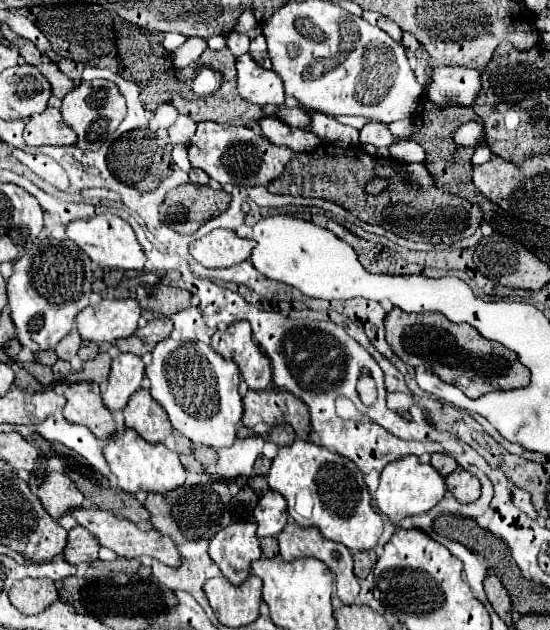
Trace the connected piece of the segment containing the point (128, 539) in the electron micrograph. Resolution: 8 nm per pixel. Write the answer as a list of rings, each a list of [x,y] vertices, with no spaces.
[[[80,507],[80,509],[74,509],[70,513],[82,527],[86,527],[102,547],[108,547],[112,551],[118,553],[118,557],[126,557],[126,559],[134,559],[134,557],[142,557],[142,555],[148,555],[148,557],[154,557],[158,561],[162,561],[164,565],[170,565],[170,567],[180,567],[182,563],[182,557],[180,557],[180,551],[176,549],[174,541],[166,535],[160,535],[156,529],[140,529],[138,525],[130,523],[128,519],[122,519],[122,517],[116,517],[114,513],[106,513],[102,509],[94,509],[94,507]]]

